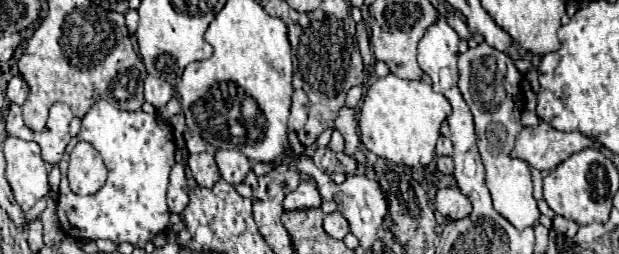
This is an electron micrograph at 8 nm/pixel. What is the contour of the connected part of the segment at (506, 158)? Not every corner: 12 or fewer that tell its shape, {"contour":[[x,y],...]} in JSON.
{"contour":[[486,42],[458,56],[494,210],[534,228],[530,166],[510,158],[524,76]]}

